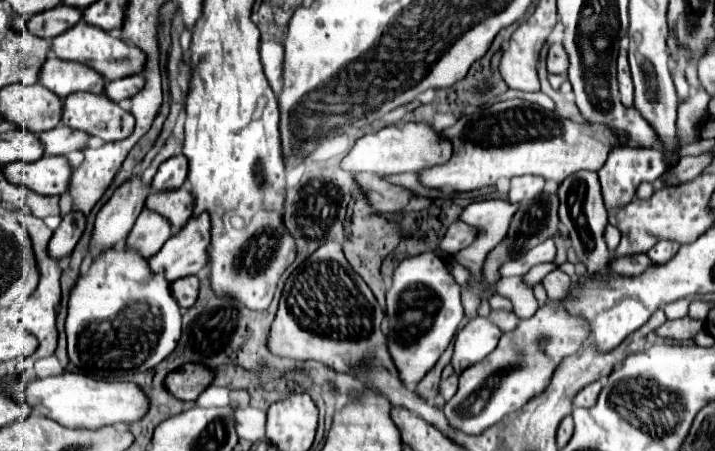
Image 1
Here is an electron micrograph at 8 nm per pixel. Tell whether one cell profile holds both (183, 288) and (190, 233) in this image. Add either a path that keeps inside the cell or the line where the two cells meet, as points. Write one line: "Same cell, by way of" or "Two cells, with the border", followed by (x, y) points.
Two cells, with the border (171, 282), (176, 282), (178, 279), (188, 278), (192, 275), (200, 275)

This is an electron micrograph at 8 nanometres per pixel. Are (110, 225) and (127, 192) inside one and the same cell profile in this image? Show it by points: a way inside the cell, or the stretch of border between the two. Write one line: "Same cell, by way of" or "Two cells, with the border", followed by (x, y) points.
Same cell, by way of (124, 210)

